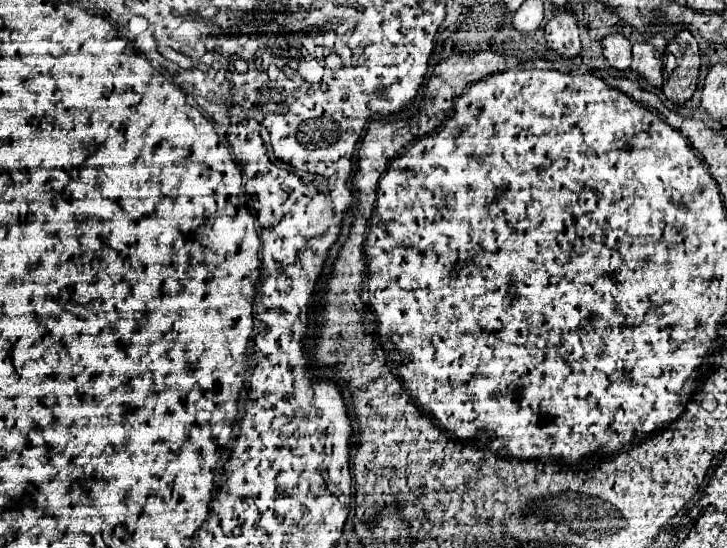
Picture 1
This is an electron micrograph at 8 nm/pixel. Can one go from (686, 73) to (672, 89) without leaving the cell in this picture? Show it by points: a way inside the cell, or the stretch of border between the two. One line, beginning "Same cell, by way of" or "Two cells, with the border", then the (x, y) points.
Same cell, by way of (674, 79)

